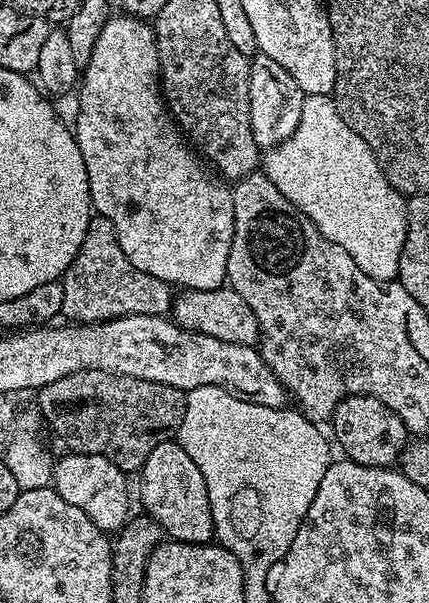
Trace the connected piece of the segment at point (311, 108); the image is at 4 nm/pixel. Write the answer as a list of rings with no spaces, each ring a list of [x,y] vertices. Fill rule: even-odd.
[[[312,94],[304,98],[296,130],[265,155],[264,173],[296,208],[300,208],[300,212],[304,212],[304,216],[308,216],[308,220],[312,220],[312,224],[316,224],[316,228],[320,228],[326,239],[349,252],[352,260],[360,264],[361,271],[383,284],[395,281],[406,239],[407,199],[395,186],[388,184],[370,145],[344,124],[333,97]]]

